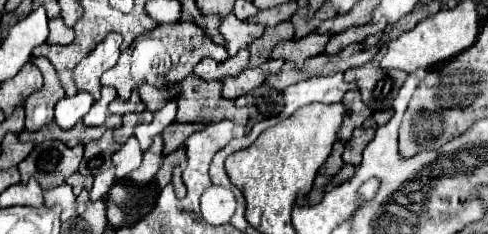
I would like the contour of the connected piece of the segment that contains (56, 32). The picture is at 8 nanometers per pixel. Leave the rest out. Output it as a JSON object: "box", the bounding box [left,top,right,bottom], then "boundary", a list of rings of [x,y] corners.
{"box":[46,18,74,44],"boundary":[[[52,18],[48,22],[50,26],[50,36],[46,42],[50,44],[70,44],[74,40],[74,30],[68,28],[60,18]]]}

